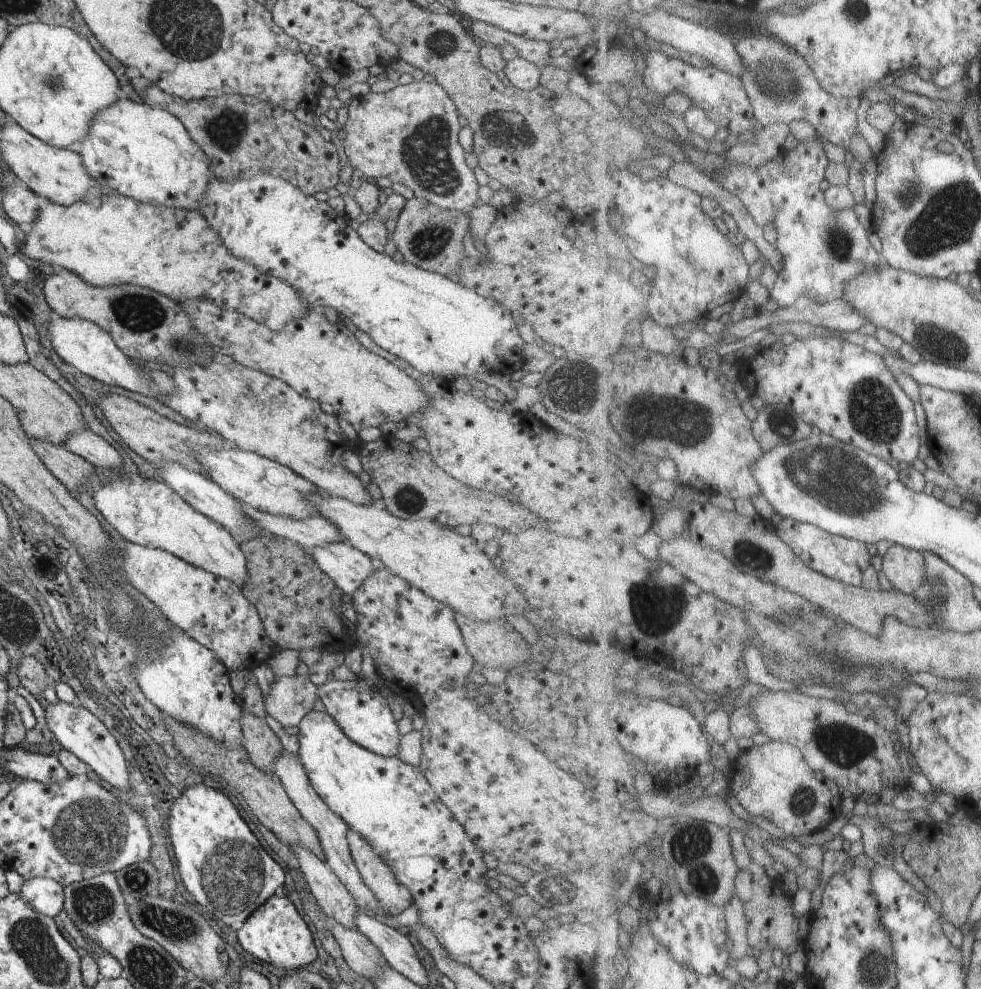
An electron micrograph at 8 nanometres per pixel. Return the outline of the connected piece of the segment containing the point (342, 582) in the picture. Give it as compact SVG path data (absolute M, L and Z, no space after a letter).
M348 542L326 544L310 551L314 562L344 594L353 593L375 571L376 563Z

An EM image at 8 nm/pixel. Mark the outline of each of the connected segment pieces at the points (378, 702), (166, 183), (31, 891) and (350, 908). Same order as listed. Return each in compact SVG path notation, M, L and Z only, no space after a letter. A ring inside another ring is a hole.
M330 678L317 687L317 692L327 713L354 744L380 756L397 756L402 736L398 732L394 714L379 688L366 679L342 681Z
M126 97L100 110L100 114L92 120L92 126L86 137L78 150L82 164L88 170L88 174L107 190L116 191L143 203L166 206L166 208L200 210L202 200L206 198L208 192L210 178L215 175L210 170L208 156L190 138L182 122L167 110L158 106L152 108L146 103L134 102Z
M31 878L24 881L20 898L36 912L54 918L63 909L63 886L51 878Z
M296 845L293 849L297 854L300 870L322 914L326 914L328 919L336 920L344 928L358 930L356 926L358 904L345 884L332 872L332 867L316 858L302 845Z

